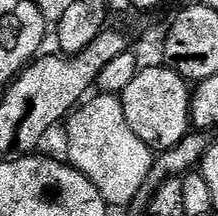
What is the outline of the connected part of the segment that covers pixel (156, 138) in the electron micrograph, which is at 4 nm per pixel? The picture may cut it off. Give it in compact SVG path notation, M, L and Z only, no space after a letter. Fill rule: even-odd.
M159 66L159 68L143 67L132 78L132 83L128 90L121 94L122 105L124 106L124 118L128 118L128 126L132 126L132 131L140 142L144 142L148 147L153 148L155 153L166 152L176 142L180 142L184 137L189 136L192 131L190 122L190 97L192 95L191 85L178 72L173 72L171 68Z

